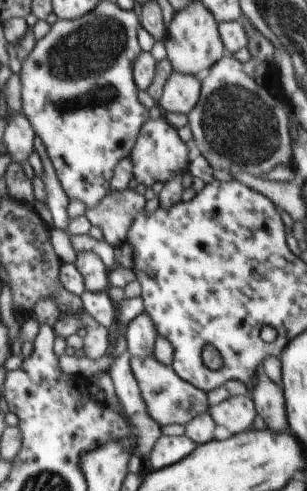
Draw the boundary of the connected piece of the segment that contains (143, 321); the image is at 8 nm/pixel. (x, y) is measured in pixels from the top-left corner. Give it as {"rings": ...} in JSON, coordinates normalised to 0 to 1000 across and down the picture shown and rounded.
{"rings":[[[476,635],[443,644],[417,660],[407,692],[427,729],[476,729],[498,723],[511,680],[502,656]]]}

